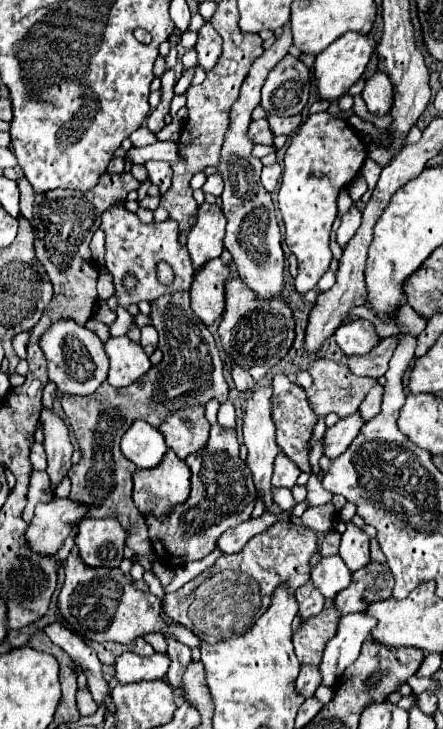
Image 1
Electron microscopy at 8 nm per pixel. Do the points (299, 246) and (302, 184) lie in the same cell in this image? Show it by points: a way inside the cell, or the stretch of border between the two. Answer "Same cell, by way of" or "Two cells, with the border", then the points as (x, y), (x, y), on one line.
Same cell, by way of (308, 216)

